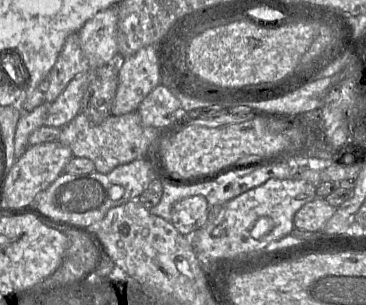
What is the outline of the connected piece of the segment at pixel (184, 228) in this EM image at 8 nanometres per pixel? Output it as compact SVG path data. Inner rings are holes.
M191 196L174 204L170 223L183 235L202 228L208 221L210 205L203 196Z

